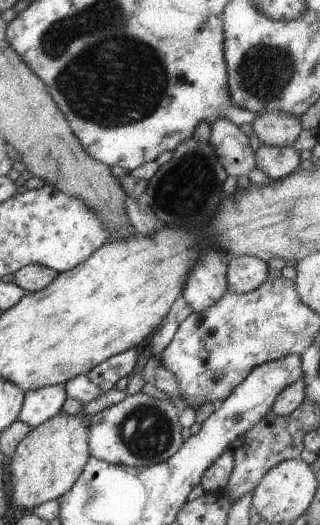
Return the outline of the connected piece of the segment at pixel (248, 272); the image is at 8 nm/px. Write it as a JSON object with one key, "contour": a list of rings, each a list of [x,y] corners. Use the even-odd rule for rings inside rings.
{"contour":[[[232,256],[227,261],[225,278],[230,294],[255,290],[267,276],[267,264],[254,256]]]}

